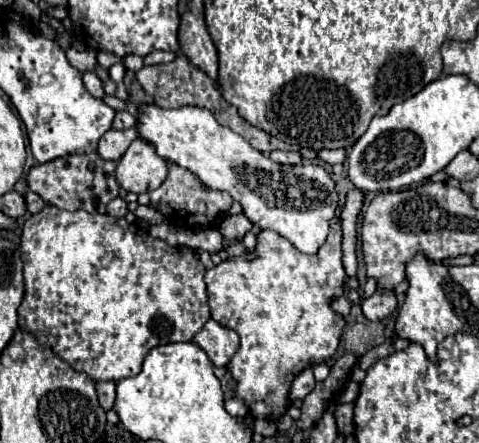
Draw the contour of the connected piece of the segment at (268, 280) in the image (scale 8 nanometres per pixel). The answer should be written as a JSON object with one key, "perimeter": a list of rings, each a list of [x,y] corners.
{"perimeter":[[[338,217],[330,221],[330,235],[316,255],[300,253],[288,239],[268,229],[258,233],[252,259],[244,257],[246,247],[242,241],[232,241],[226,247],[226,253],[226,261],[206,271],[206,285],[212,319],[236,331],[240,337],[240,347],[228,363],[228,371],[236,381],[234,397],[248,407],[254,419],[278,421],[290,409],[290,387],[294,377],[298,377],[308,367],[326,363],[330,357],[334,357],[340,345],[346,319],[330,305],[336,297],[344,295],[346,271],[342,265],[342,223]]]}

